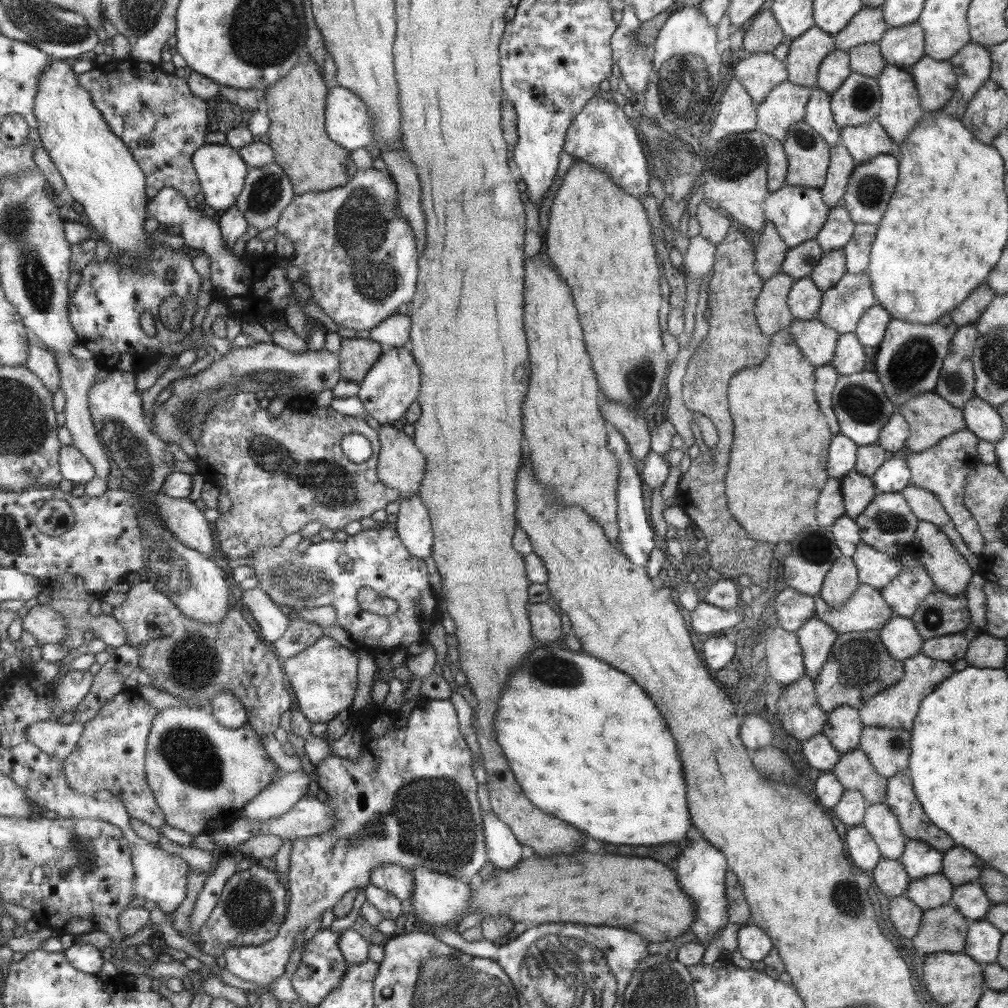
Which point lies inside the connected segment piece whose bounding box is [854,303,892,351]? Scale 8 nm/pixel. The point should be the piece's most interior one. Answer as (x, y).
(871, 330)

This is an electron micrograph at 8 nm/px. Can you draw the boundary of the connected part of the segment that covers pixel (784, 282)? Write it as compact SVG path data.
M783 272L766 281L765 289L761 292L762 298L757 298L758 326L762 326L766 334L787 330L796 320L788 303L789 292L794 284L796 280Z

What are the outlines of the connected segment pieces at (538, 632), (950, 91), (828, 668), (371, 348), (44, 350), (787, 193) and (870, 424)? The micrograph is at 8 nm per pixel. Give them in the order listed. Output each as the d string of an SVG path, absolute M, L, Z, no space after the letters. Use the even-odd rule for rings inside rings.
M532 603L529 606L533 635L543 644L552 644L564 636L561 631L560 615L546 603Z
M924 56L911 68L921 92L926 110L938 111L948 104L957 91L957 73L950 60L937 60Z
M878 630L864 631L861 633L844 633L838 636L836 644L831 650L829 660L821 670L821 674L814 679L816 683L817 702L822 711L832 713L840 706L850 706L854 709L862 709L872 697L879 692L889 688L905 677L905 665L903 661L895 659L889 653L884 643L881 641L881 634Z
M343 338L337 354L341 378L360 384L384 351L381 343L370 339Z
M32 343L31 357L26 366L31 368L46 383L53 394L60 392L62 388L61 367L59 366L58 357L50 347Z
M786 183L780 190L770 193L766 198L765 213L790 249L815 239L825 229L830 212L831 208L824 201L820 189L814 187L790 186Z
M868 369L860 374L839 375L833 390L833 409L836 413L840 434L853 440L859 447L874 445L881 437L880 430L885 428L896 408L893 401L884 394L882 382L874 370Z

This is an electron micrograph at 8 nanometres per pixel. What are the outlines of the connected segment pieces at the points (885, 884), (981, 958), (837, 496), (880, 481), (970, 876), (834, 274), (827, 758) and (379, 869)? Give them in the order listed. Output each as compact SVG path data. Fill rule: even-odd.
M882 858L881 862L871 871L876 886L889 899L906 896L912 879L904 870L900 860Z
M987 920L968 921L968 944L963 953L983 964L994 963L998 956L998 946L1002 940L1002 931Z
M830 476L826 490L822 490L822 502L818 502L817 524L831 527L845 516L844 491L840 479Z
M892 458L871 478L880 493L902 493L912 483L912 471L904 460Z
M954 848L944 853L942 874L954 883L954 886L972 883L974 878L980 876L982 868L984 868L984 862L980 858L976 858L974 862L974 854L966 848Z
M844 249L830 250L823 253L820 264L814 268L810 278L825 292L837 285L847 269Z
M823 733L804 741L802 754L806 757L809 767L812 766L812 768L822 770L822 772L828 772L832 768L836 768L837 762L841 758L841 754Z
M382 863L371 870L370 876L370 885L389 890L400 899L406 912L413 913L414 877L411 870L397 864Z

